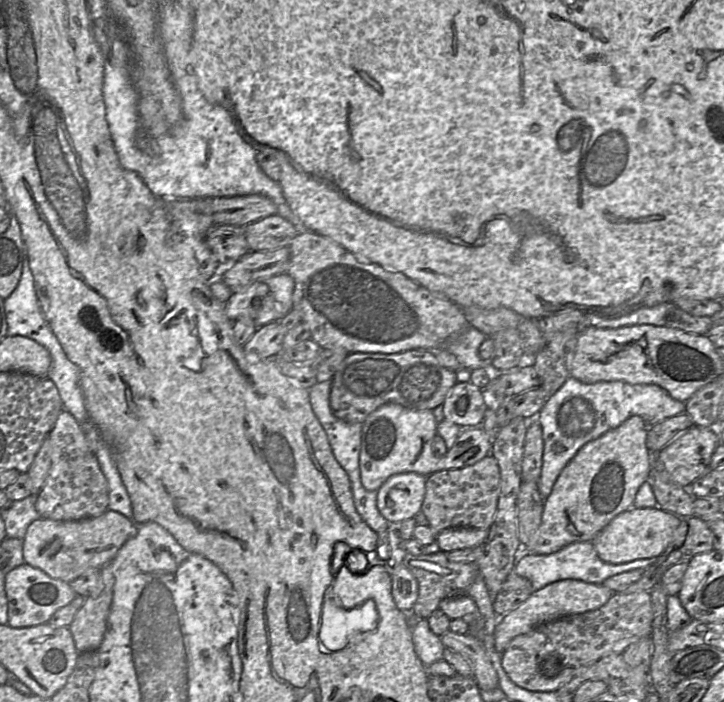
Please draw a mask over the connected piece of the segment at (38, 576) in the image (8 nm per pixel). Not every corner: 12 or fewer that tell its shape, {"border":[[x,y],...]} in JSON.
{"border":[[26,563],[6,574],[7,624],[47,624],[76,597]]}

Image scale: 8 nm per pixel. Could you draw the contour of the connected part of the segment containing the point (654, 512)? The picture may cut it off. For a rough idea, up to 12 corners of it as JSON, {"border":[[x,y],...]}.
{"border":[[631,507],[592,540],[599,558],[620,564],[661,556],[681,518]]}

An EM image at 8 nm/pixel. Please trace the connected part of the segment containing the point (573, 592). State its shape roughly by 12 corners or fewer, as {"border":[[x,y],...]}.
{"border":[[564,579],[499,617],[494,648],[548,621],[596,610],[614,593]]}

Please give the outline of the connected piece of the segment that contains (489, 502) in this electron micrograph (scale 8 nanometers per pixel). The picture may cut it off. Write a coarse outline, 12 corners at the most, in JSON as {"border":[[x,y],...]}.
{"border":[[500,468],[429,475],[422,513],[437,535],[490,529]]}

